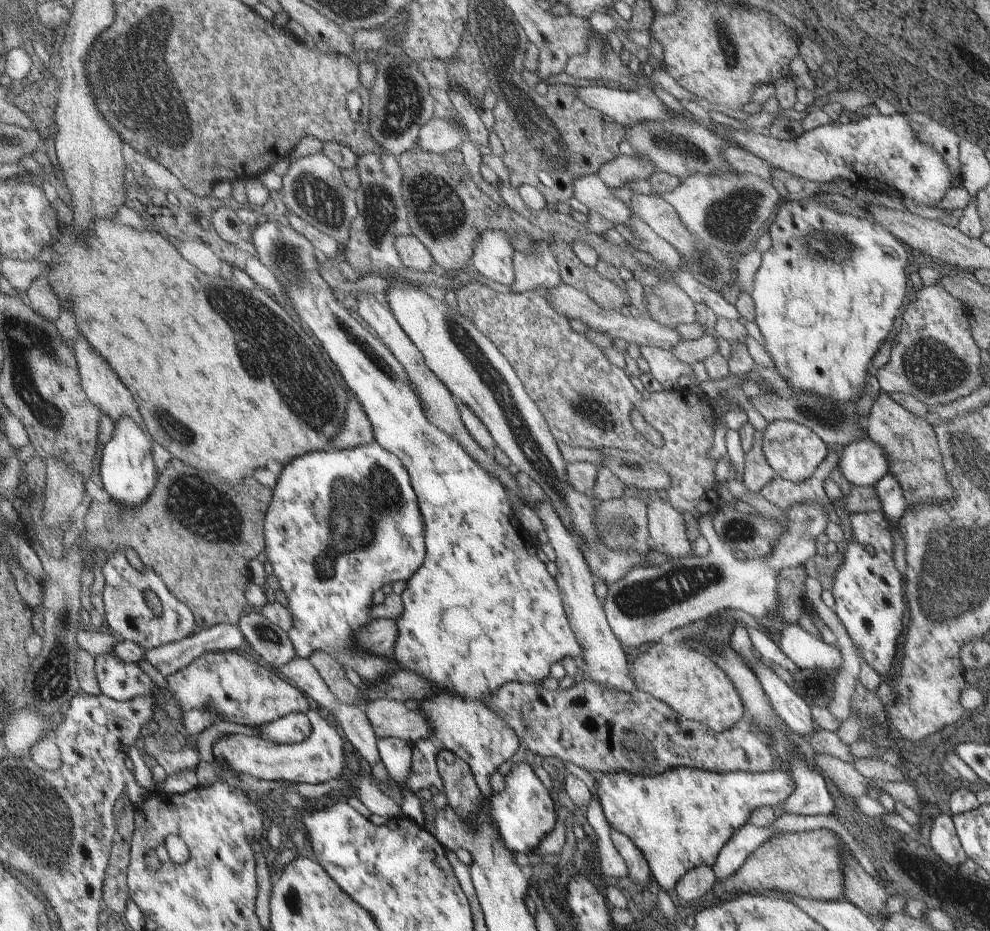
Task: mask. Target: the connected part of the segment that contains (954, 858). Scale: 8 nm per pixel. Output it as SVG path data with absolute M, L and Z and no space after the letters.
M942 813L935 819L930 832L929 845L939 858L956 869L968 858L958 838L954 821L948 814Z

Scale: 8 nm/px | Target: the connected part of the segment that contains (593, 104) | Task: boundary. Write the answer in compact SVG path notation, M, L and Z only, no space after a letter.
M582 84L576 85L573 92L586 106L600 110L623 126L641 121L663 121L667 112L672 111L650 87L624 91Z

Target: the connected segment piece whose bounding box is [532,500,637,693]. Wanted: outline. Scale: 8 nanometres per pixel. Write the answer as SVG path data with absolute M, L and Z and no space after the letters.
M548 500L532 510L544 523L546 527L544 530L550 539L549 543L556 551L555 563L558 567L558 574L555 578L557 586L560 587L561 594L564 596L565 614L568 616L570 624L572 624L574 635L577 636L577 640L581 644L582 663L579 663L579 665L585 670L588 678L594 680L594 682L616 688L616 690L633 693L637 688L633 681L632 670L628 668L626 654L624 654L618 638L612 632L603 606L596 597L594 591L596 578L594 574L591 574L592 570L588 568L588 564L584 560L584 554L578 546L578 541L562 525Z

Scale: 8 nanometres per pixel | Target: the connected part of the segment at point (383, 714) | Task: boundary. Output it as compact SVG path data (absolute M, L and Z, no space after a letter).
M372 700L366 704L366 716L375 735L380 738L401 738L412 746L418 740L430 738L432 726L422 710L407 710L402 702Z

